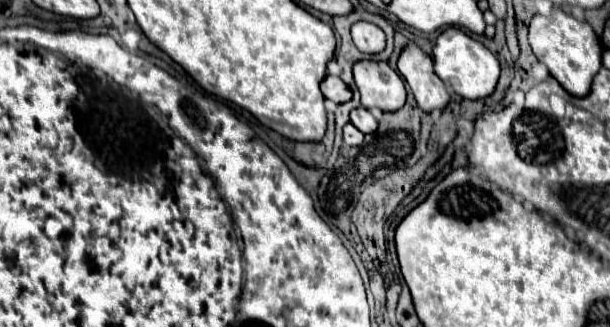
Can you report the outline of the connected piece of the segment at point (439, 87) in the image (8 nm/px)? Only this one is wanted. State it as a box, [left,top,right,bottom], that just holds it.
[397,43,449,111]

